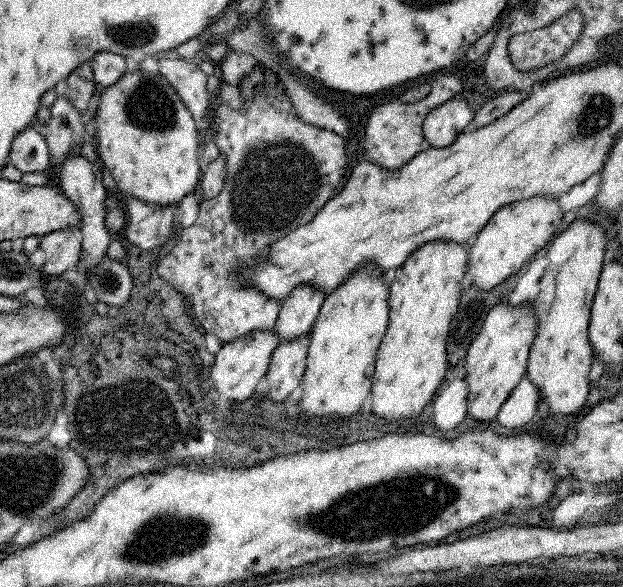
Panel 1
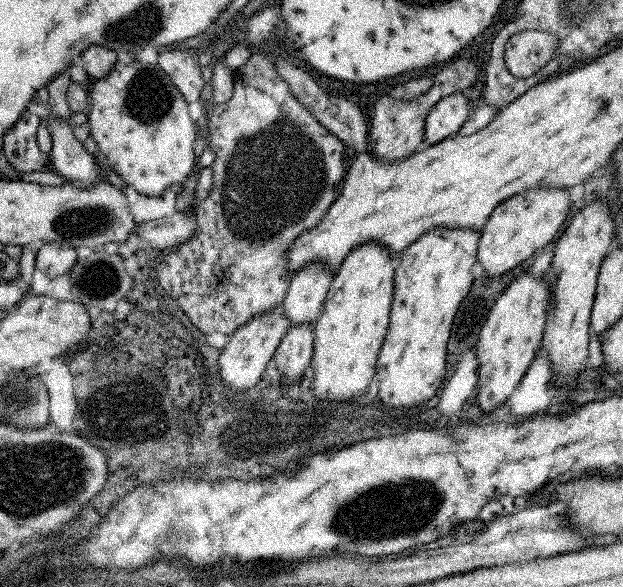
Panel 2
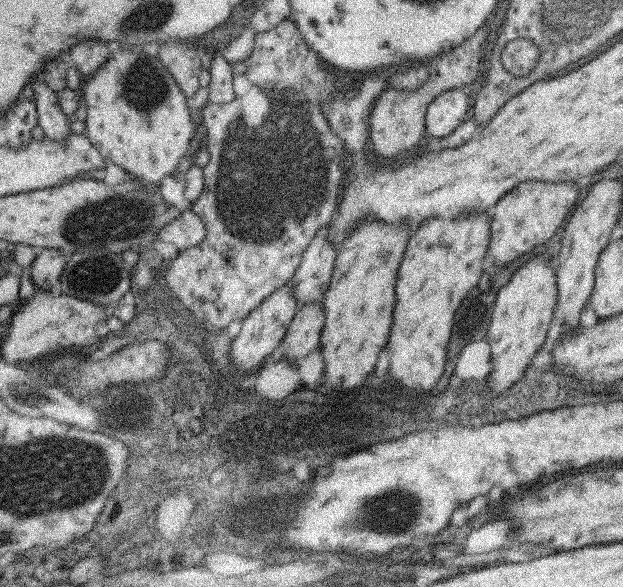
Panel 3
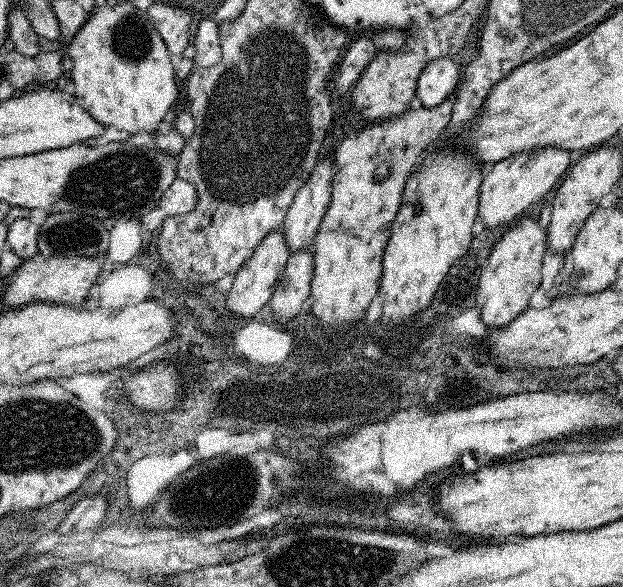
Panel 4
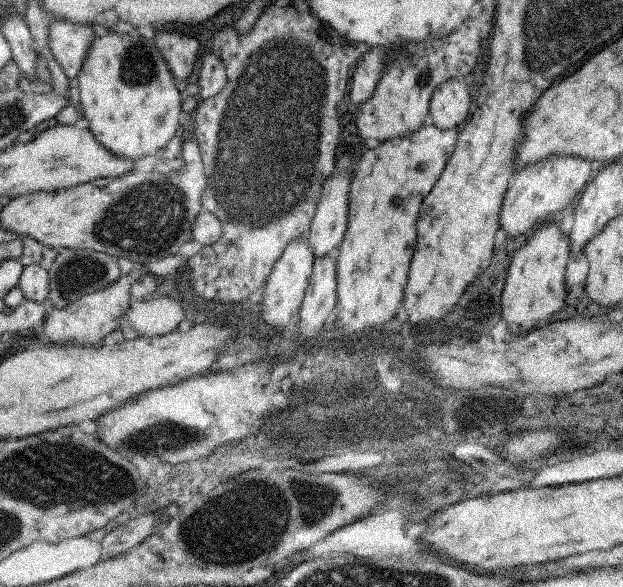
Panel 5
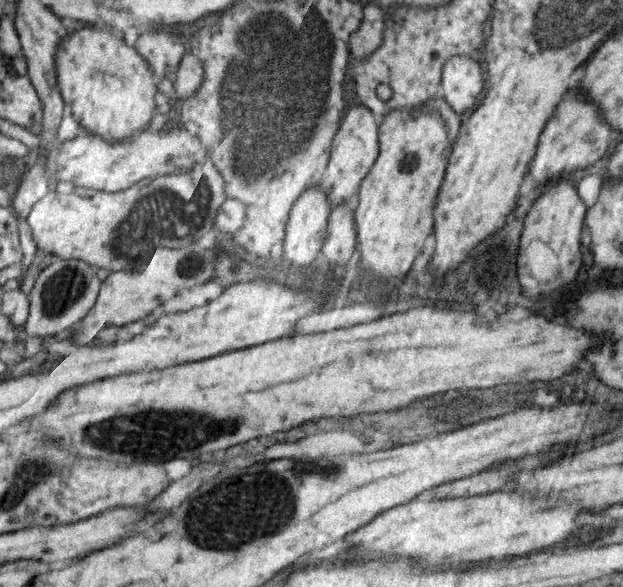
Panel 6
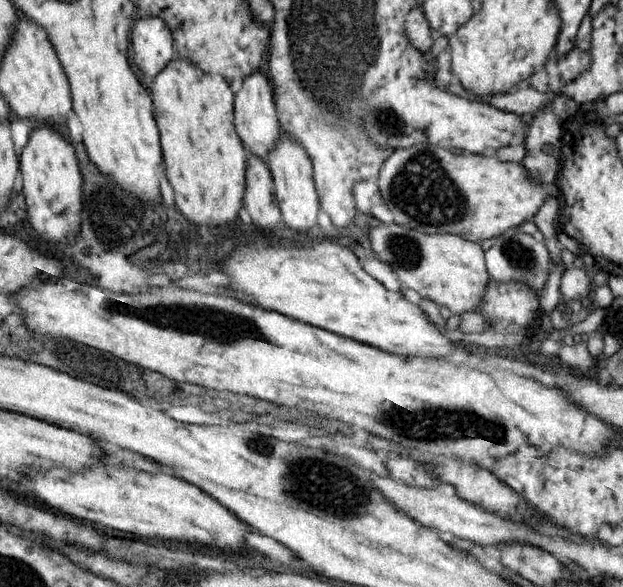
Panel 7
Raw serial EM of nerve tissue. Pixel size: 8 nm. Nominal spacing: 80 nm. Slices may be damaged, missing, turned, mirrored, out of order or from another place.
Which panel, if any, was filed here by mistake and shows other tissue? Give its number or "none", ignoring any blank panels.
none

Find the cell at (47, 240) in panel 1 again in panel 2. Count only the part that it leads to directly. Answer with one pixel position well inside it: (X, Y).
(54, 260)

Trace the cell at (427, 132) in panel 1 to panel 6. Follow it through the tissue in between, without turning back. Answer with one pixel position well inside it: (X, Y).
(461, 78)

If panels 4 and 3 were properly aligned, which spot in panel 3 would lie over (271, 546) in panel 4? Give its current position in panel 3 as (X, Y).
(298, 577)

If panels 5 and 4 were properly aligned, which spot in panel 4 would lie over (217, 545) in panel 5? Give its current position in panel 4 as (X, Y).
(191, 512)

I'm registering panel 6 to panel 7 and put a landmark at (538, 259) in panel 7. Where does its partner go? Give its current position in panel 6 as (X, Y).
(46, 287)

